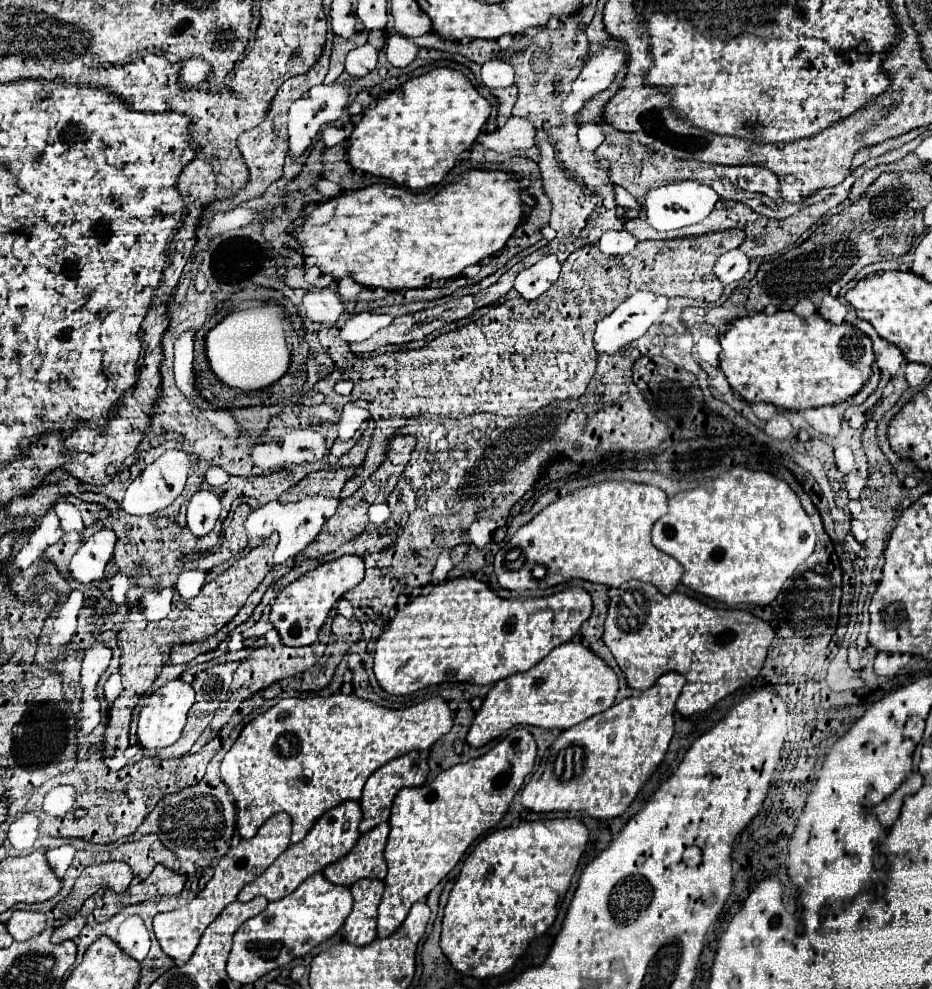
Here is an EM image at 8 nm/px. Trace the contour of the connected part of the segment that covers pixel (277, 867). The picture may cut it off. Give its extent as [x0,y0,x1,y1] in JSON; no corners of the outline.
[238,802,362,902]

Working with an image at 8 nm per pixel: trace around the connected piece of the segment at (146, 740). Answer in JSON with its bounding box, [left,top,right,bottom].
[138,680,194,750]

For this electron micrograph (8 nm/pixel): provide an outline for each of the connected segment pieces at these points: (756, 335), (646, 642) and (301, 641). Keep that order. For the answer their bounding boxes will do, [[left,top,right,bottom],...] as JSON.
[[718,310,874,410],[602,580,774,716],[270,554,364,646]]

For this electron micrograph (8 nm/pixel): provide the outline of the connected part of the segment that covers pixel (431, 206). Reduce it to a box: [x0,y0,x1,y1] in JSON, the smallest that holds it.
[294,170,522,290]

